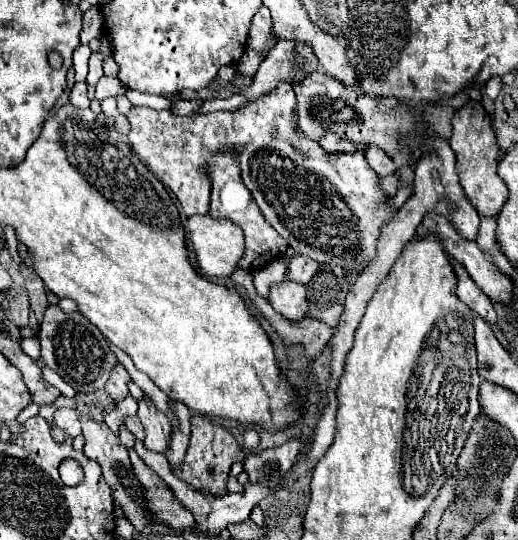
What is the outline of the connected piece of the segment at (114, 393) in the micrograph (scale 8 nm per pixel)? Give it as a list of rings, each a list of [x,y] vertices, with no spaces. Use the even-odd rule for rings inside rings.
[[[121,364],[115,368],[113,376],[107,380],[105,390],[107,390],[107,394],[113,398],[113,402],[115,402],[115,404],[117,404],[117,402],[121,402],[125,396],[129,396],[129,388],[127,388],[129,380],[131,380],[131,378],[129,378],[127,370],[125,370]]]

